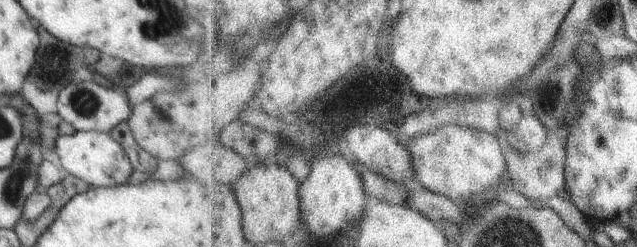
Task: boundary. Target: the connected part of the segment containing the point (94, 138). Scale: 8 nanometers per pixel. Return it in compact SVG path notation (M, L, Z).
M78 131L74 135L59 136L52 157L67 175L80 178L96 188L126 184L134 171L127 152L108 132Z

